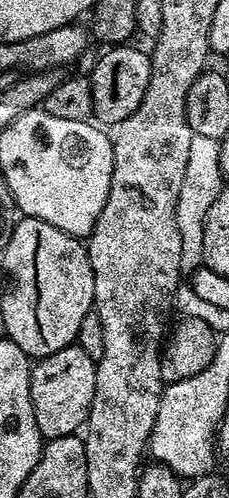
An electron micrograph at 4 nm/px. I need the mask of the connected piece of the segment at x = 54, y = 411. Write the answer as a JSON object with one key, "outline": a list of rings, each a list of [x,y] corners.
{"outline":[[[76,343],[56,351],[56,355],[33,362],[30,371],[32,411],[43,438],[72,437],[85,426],[92,407],[92,395],[96,391],[97,370],[95,361]]]}

